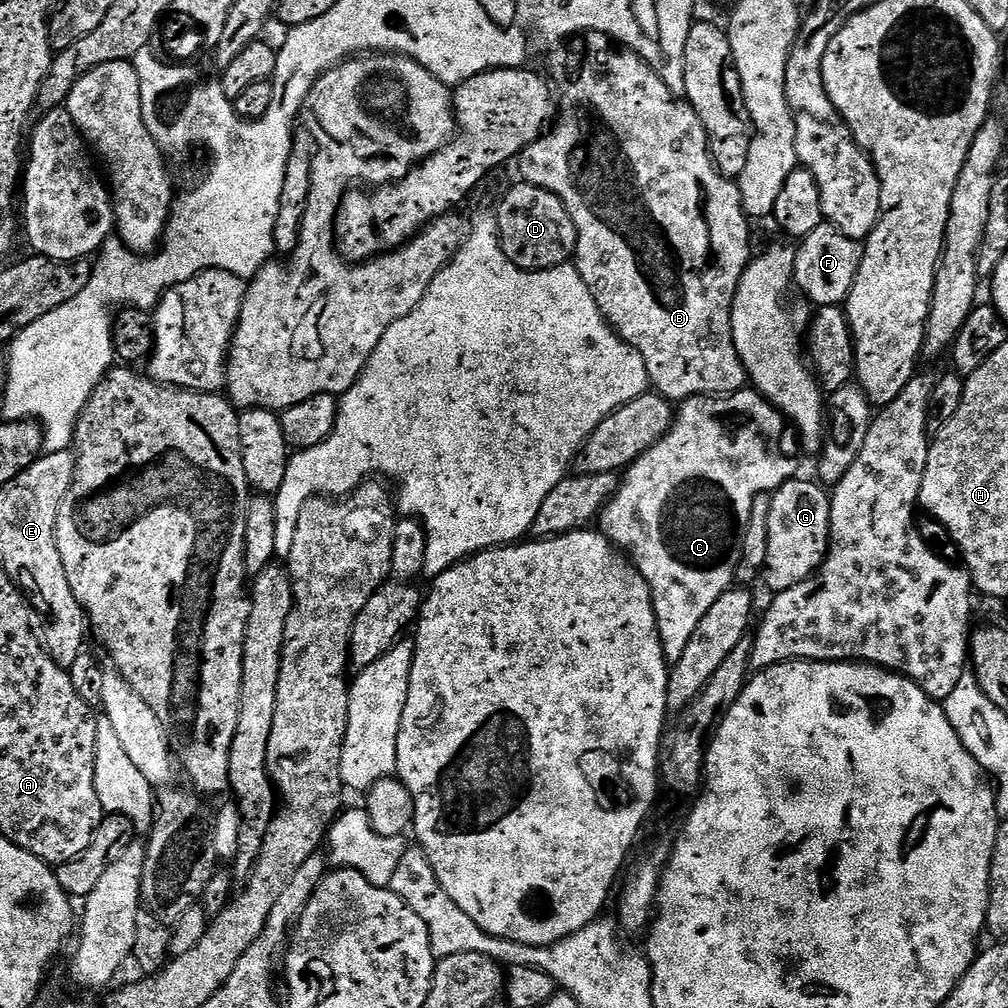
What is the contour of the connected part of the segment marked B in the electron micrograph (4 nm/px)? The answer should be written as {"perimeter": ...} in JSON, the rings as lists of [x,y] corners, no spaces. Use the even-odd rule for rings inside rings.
{"perimeter":[[[601,32],[577,34],[565,44],[568,44],[565,48],[556,48],[549,54],[548,72],[546,71],[547,79],[559,93],[558,122],[553,123],[543,136],[539,136],[520,153],[519,179],[525,184],[550,190],[558,198],[562,198],[566,210],[570,210],[570,218],[574,218],[576,227],[574,266],[582,282],[586,282],[590,294],[594,294],[594,302],[598,302],[608,323],[629,346],[642,354],[642,362],[646,362],[648,371],[648,383],[655,391],[673,402],[683,402],[692,396],[727,396],[741,391],[749,383],[749,379],[748,371],[744,369],[742,358],[734,346],[732,303],[738,282],[753,259],[754,251],[752,252],[752,232],[748,229],[750,217],[744,213],[739,183],[723,176],[716,168],[702,118],[698,118],[687,99],[675,96],[668,89],[666,82],[662,82],[660,75],[644,61],[643,56]]]}

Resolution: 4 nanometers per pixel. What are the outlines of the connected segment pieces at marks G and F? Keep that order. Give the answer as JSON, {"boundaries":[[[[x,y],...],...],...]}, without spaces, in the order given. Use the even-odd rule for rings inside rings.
{"boundaries":[[[[815,479],[787,480],[781,488],[771,493],[770,518],[768,529],[770,534],[766,545],[766,566],[762,573],[762,584],[775,594],[790,590],[790,586],[798,586],[798,582],[806,582],[824,565],[828,557],[830,538],[830,506],[829,493]]],[[[827,222],[820,224],[818,230],[803,237],[796,248],[795,287],[799,291],[801,288],[805,292],[801,293],[813,305],[820,308],[831,304],[843,305],[854,286],[854,278],[858,274],[858,266],[860,265],[861,251],[861,245],[857,241],[842,234],[842,230],[838,230],[833,224]]]]}

